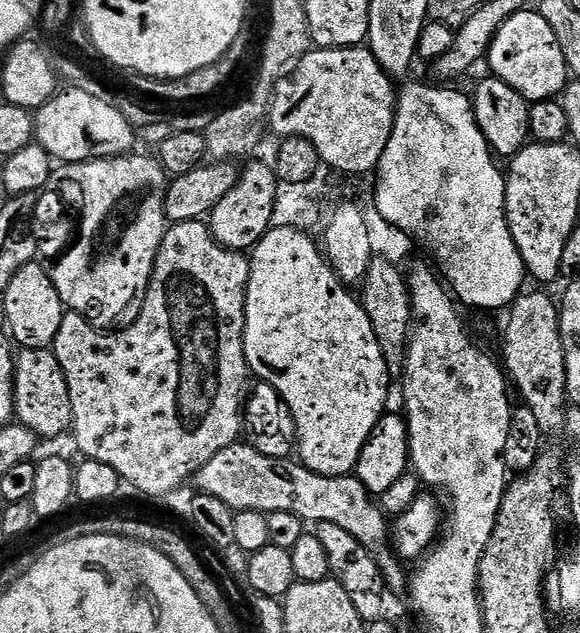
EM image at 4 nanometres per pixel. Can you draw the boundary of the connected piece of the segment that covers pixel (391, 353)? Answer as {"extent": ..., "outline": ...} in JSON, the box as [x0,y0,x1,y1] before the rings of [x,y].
{"extent":[361,257,411,378],"outline":[[[372,257],[361,286],[361,300],[363,310],[369,315],[369,323],[373,323],[373,331],[381,343],[387,370],[392,378],[402,378],[403,365],[407,361],[407,342],[411,336],[411,293],[407,290],[405,273],[387,257]]]}

